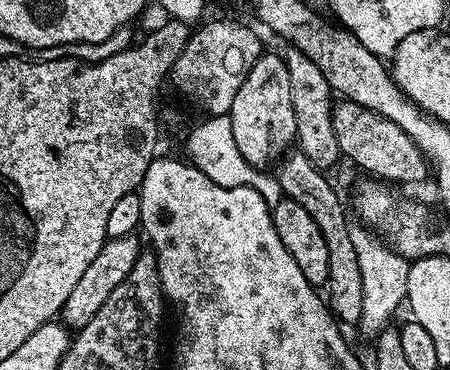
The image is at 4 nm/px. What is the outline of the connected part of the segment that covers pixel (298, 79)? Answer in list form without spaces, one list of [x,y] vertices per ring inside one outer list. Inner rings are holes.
[[[291,47],[285,53],[287,70],[289,71],[289,99],[293,99],[293,119],[295,120],[295,141],[298,152],[318,165],[320,169],[330,170],[335,160],[340,160],[341,154],[337,147],[337,135],[333,135],[333,121],[331,119],[331,106],[333,103],[333,90],[321,75],[321,67],[309,59],[300,49]]]

